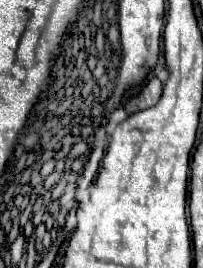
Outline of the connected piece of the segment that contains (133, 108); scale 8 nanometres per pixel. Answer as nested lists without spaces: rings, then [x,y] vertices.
[[[150,78],[140,88],[138,94],[134,94],[134,96],[128,98],[128,102],[124,104],[124,110],[126,110],[126,114],[134,114],[138,110],[152,108],[160,100],[160,96],[162,96],[162,84],[160,84],[160,80],[158,78]]]

